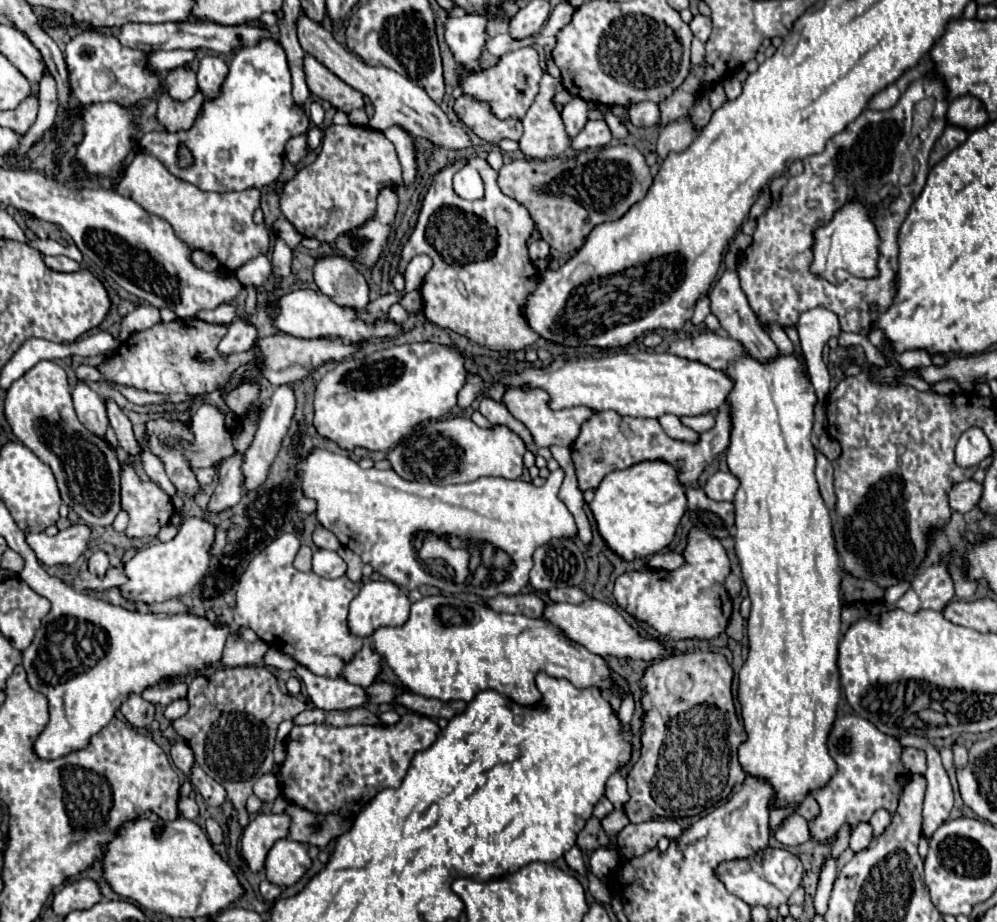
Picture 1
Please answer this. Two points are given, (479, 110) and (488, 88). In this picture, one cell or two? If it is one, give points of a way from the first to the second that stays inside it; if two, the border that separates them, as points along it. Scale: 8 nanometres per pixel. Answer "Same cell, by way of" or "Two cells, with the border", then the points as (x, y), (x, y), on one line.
Two cells, with the border (463, 93), (476, 98), (476, 100), (488, 101), (492, 114), (501, 119), (512, 117), (521, 121)

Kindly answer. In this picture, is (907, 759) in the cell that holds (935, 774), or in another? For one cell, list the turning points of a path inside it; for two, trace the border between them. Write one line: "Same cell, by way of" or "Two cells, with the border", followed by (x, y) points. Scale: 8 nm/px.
Two cells, with the border (903, 747), (914, 747), (925, 750), (928, 762), (928, 769), (926, 770), (926, 773), (924, 775)

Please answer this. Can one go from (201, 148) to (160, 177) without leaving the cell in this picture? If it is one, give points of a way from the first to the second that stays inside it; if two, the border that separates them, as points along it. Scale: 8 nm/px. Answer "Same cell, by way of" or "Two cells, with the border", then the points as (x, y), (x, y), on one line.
Two cells, with the border (138, 150), (153, 156), (168, 169), (170, 174), (197, 186), (200, 190), (224, 193), (247, 190), (253, 187), (260, 189)

